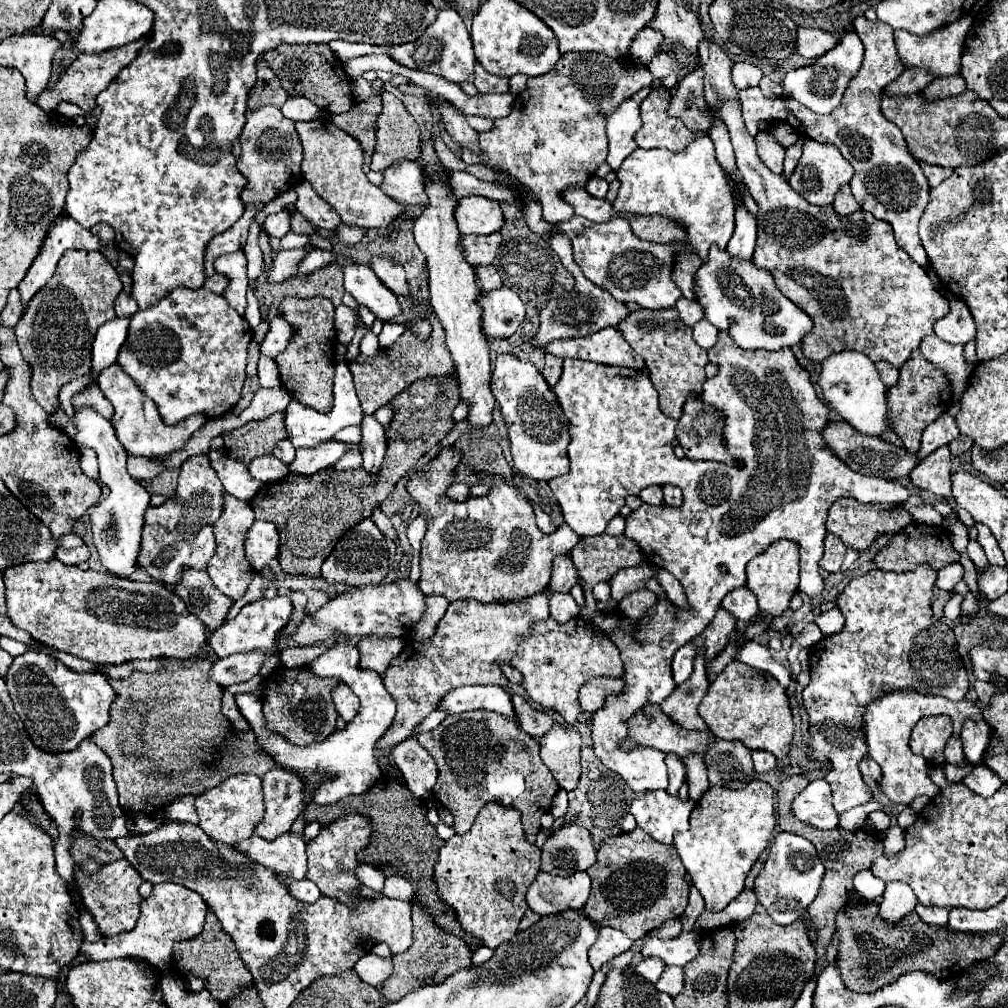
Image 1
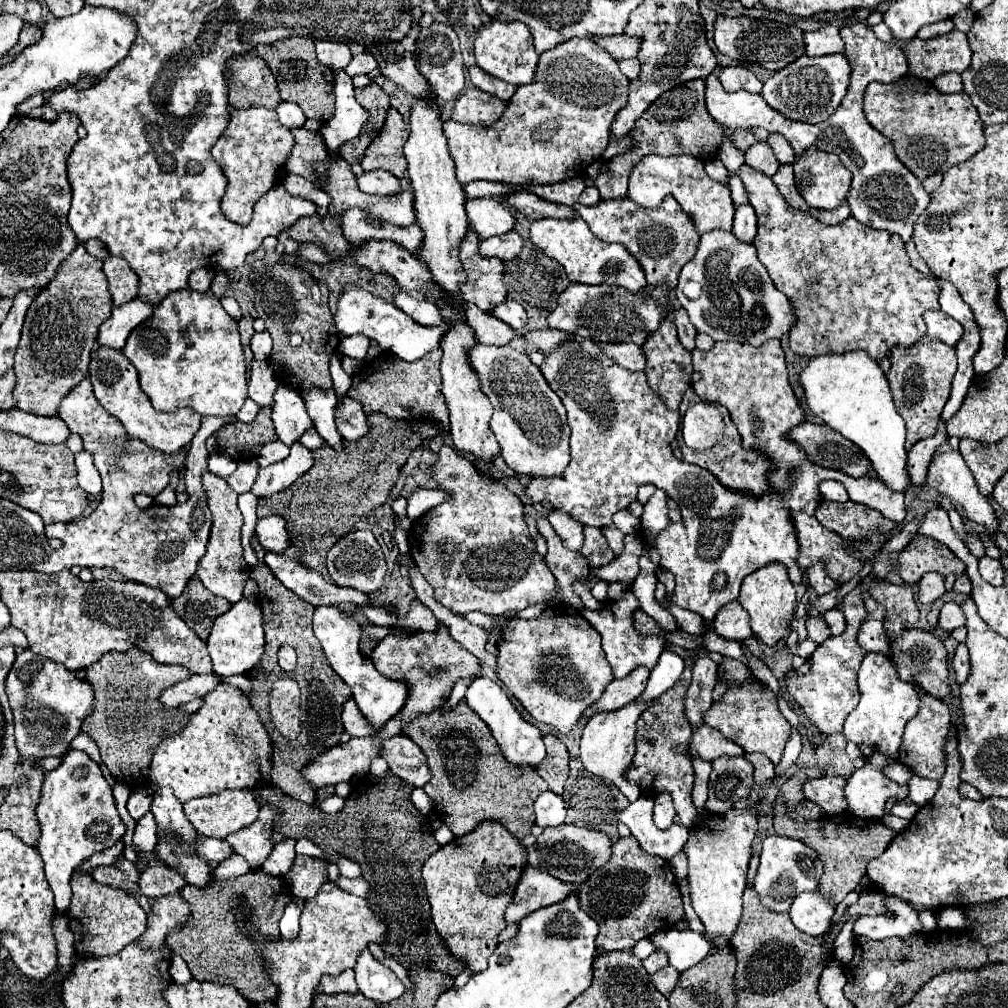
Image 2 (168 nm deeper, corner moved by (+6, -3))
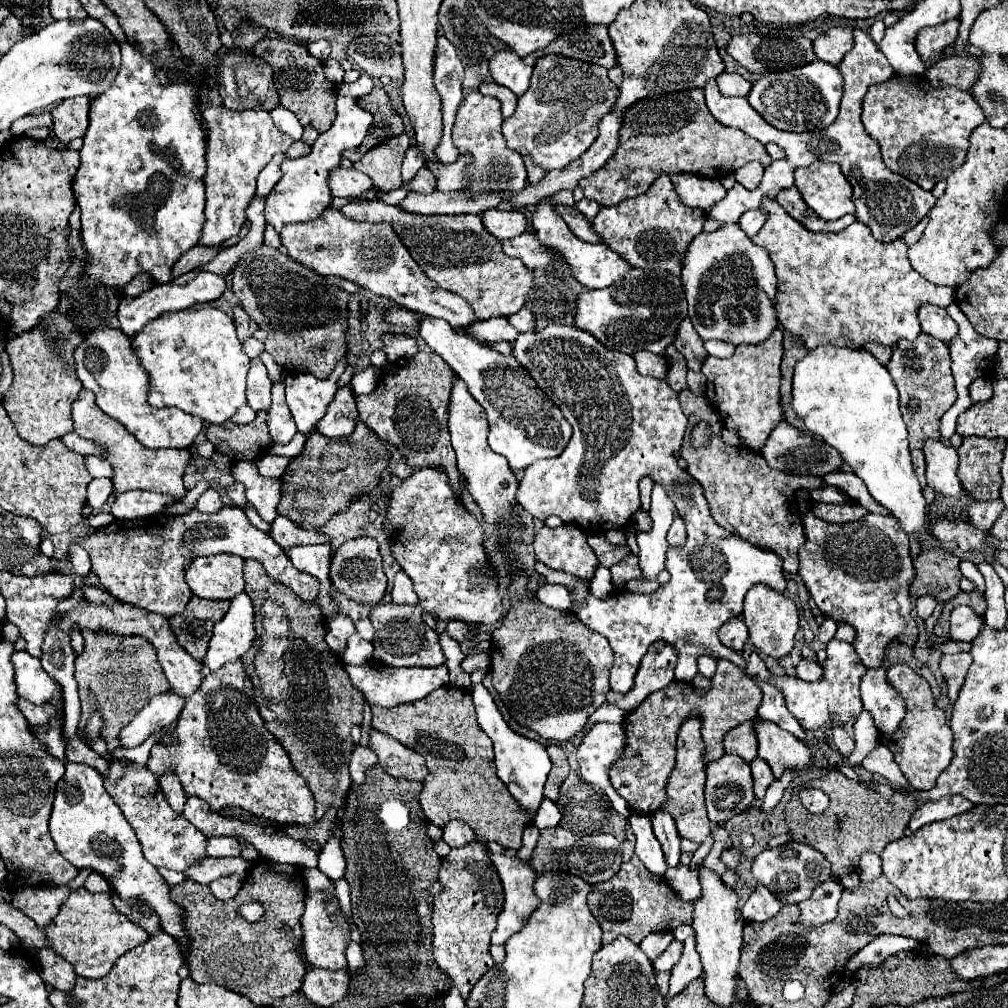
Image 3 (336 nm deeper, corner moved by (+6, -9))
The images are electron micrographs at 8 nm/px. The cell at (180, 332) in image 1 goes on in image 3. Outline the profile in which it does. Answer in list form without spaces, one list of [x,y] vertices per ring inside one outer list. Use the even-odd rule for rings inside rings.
[[[202,308],[202,310],[180,310],[180,312],[166,312],[146,324],[134,338],[132,348],[136,350],[144,370],[150,374],[150,398],[148,402],[156,408],[174,406],[182,412],[202,418],[210,424],[222,424],[232,418],[232,414],[246,404],[246,374],[250,358],[242,352],[240,340],[236,336],[234,320],[216,308]]]

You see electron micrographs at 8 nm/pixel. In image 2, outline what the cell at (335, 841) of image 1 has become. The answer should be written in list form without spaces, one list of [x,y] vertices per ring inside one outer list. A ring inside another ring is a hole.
[[[296,856],[290,872],[284,876],[290,892],[302,900],[312,898],[328,882],[326,860],[316,856]]]

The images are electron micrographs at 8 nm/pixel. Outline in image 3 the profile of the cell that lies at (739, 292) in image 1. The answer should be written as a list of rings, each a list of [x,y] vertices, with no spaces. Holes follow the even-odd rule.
[[[724,224],[720,226],[718,230],[706,234],[706,232],[700,232],[688,246],[688,252],[684,254],[684,262],[682,262],[682,284],[684,284],[684,290],[686,290],[686,300],[688,300],[688,318],[692,320],[694,328],[698,330],[698,334],[702,336],[702,340],[726,340],[734,346],[738,344],[758,344],[762,340],[766,340],[774,328],[778,328],[778,318],[776,318],[776,310],[774,310],[774,296],[776,296],[776,276],[774,276],[774,264],[768,256],[768,252],[760,246],[756,246],[740,228],[740,224]]]

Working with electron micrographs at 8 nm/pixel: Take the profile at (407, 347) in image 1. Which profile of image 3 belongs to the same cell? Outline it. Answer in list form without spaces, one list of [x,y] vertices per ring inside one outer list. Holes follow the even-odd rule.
[[[418,352],[408,366],[398,368],[396,374],[384,372],[376,390],[368,396],[356,396],[360,420],[370,426],[382,440],[388,440],[400,450],[402,458],[412,468],[438,468],[446,472],[450,486],[454,486],[456,500],[462,500],[460,472],[450,444],[448,432],[448,404],[456,372],[436,352]]]

